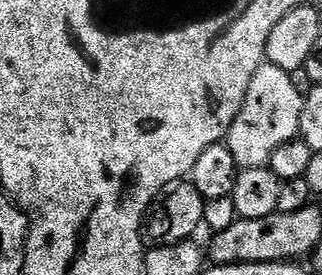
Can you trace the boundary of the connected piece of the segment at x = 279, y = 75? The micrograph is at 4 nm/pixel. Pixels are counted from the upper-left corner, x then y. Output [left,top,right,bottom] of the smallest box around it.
[224,61,305,170]

